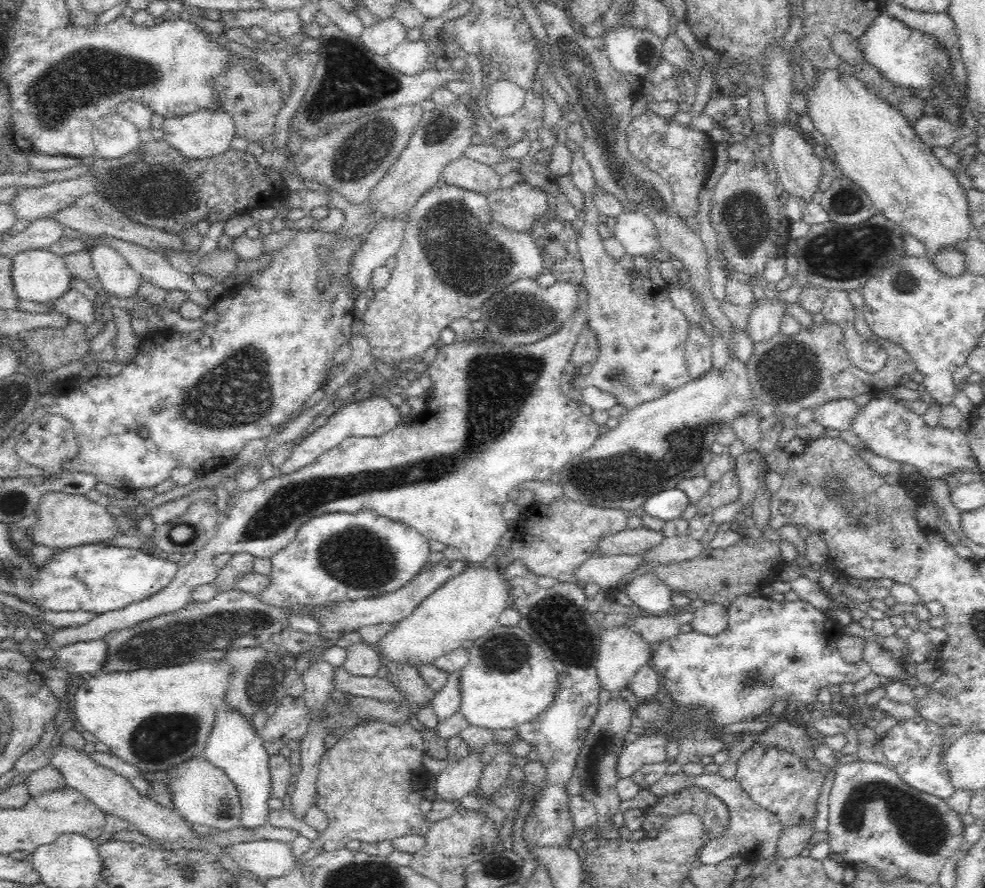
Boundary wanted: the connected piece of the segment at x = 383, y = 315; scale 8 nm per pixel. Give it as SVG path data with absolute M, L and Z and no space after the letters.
M446 185L444 188L432 189L424 193L419 199L418 203L411 208L410 218L406 224L405 232L403 234L402 247L395 255L397 257L396 266L392 269L392 277L388 285L382 290L376 291L374 298L369 300L368 308L365 310L363 316L363 327L360 331L365 336L366 341L372 347L372 355L374 360L381 360L384 363L390 363L394 368L396 365L402 365L422 357L429 347L436 345L439 340L439 334L448 327L454 320L464 318L468 312L474 308L480 308L480 304L486 298L492 297L499 289L504 289L513 279L521 278L521 276L532 276L537 279L542 273L547 271L547 265L550 262L547 259L544 248L536 243L536 239L528 233L513 233L510 230L504 230L497 224L492 223L489 218L489 211L486 208L484 195L478 194L473 190L464 190L454 185Z

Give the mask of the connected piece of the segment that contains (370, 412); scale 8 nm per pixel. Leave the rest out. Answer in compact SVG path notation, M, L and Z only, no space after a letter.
M362 396L361 398L348 400L348 403L335 415L328 418L323 426L317 428L311 435L296 441L292 454L284 460L284 464L280 468L275 470L274 477L298 473L299 470L316 462L321 454L335 449L345 438L384 434L390 427L399 425L400 417L397 407L391 405L382 396Z

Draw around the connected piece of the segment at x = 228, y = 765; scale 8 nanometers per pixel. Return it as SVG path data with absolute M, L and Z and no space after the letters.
M221 709L216 718L215 726L209 735L205 750L206 759L220 768L232 781L238 801L240 801L240 828L242 830L262 830L268 826L271 813L268 800L271 797L271 773L269 755L263 748L259 734L252 724L238 714Z

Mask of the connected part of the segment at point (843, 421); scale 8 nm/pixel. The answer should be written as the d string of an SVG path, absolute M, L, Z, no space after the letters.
M836 396L830 402L824 402L813 410L813 418L824 428L833 428L839 432L849 430L862 410L853 398Z

